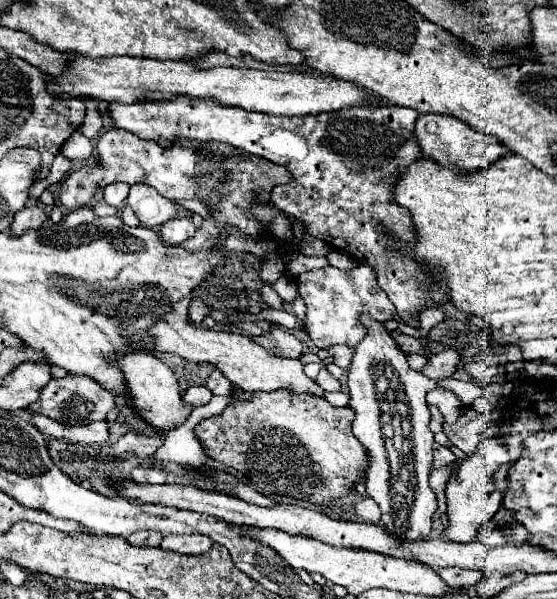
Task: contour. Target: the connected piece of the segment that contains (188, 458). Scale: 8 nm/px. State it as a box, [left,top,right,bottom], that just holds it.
[151,429,209,471]

